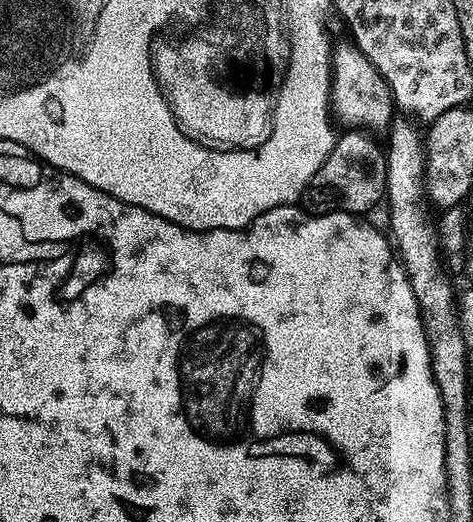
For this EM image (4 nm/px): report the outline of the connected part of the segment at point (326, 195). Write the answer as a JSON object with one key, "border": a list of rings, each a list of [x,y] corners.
{"border":[[[346,132],[346,135],[335,141],[332,152],[324,164],[320,164],[320,172],[312,176],[310,185],[306,188],[305,201],[310,201],[311,207],[322,212],[332,210],[343,210],[345,214],[357,214],[359,216],[369,215],[369,210],[387,197],[386,195],[386,153],[387,151],[373,142],[371,135],[366,132]]]}

